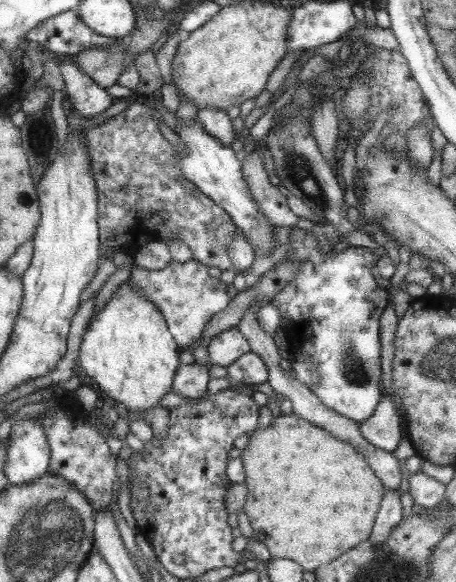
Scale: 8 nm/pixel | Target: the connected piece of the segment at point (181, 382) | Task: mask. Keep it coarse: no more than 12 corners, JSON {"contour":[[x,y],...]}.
{"contour":[[182,364],[172,393],[206,394],[208,365]]}

